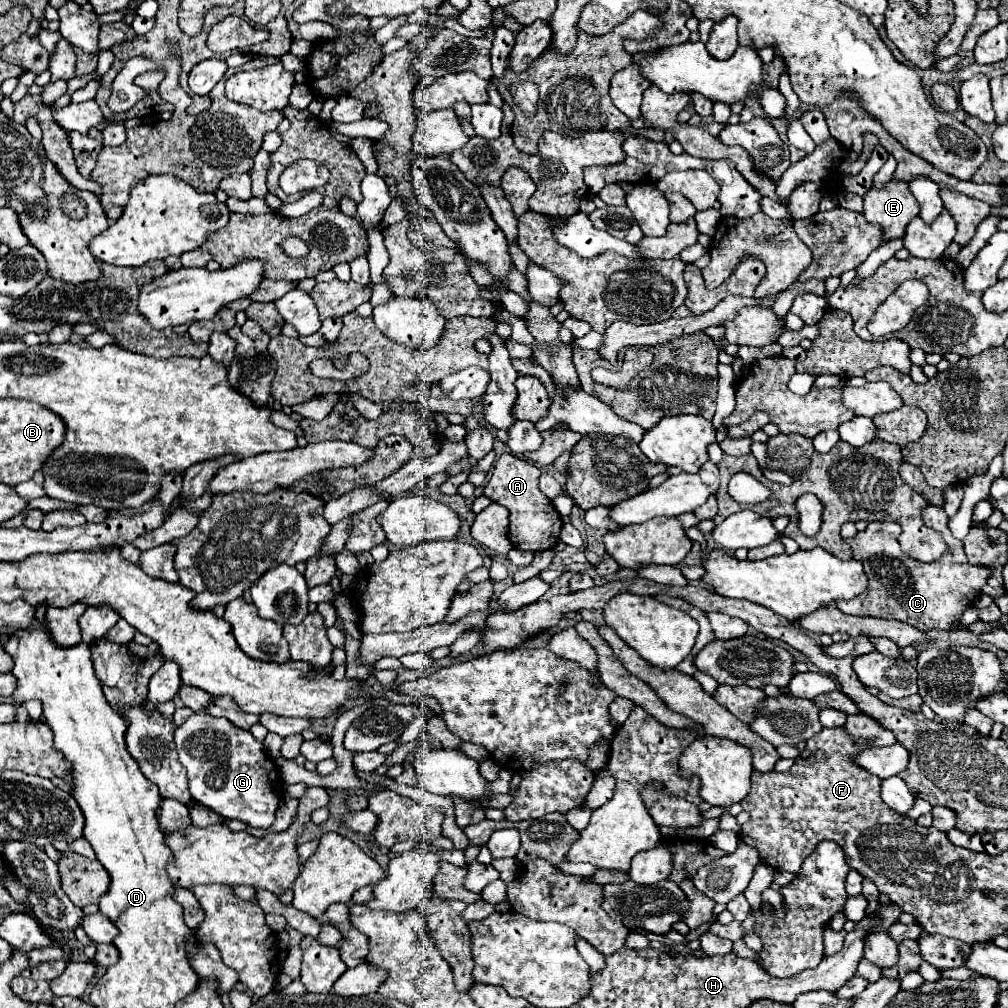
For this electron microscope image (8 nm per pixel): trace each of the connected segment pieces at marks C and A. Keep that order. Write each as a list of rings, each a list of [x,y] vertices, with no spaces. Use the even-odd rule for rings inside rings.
[[[927,506],[923,516],[925,522],[931,520],[931,528],[939,528],[941,538],[947,544],[947,552],[931,564],[913,560],[911,556],[901,552],[901,546],[897,542],[901,526],[897,522],[869,522],[863,532],[847,538],[853,550],[853,558],[863,562],[865,566],[869,588],[857,598],[835,600],[841,612],[899,620],[905,624],[915,624],[919,630],[949,630],[955,618],[973,604],[973,600],[985,586],[991,570],[967,562],[963,542],[955,540],[947,528],[947,514],[943,512],[943,508]]]
[[[509,452],[501,454],[499,460],[493,466],[493,474],[489,482],[483,488],[483,496],[487,496],[491,502],[501,504],[509,508],[509,540],[513,542],[515,548],[519,550],[549,550],[559,542],[559,532],[561,532],[561,516],[553,508],[551,500],[545,498],[539,490],[539,477],[541,471],[529,460],[517,458]]]

